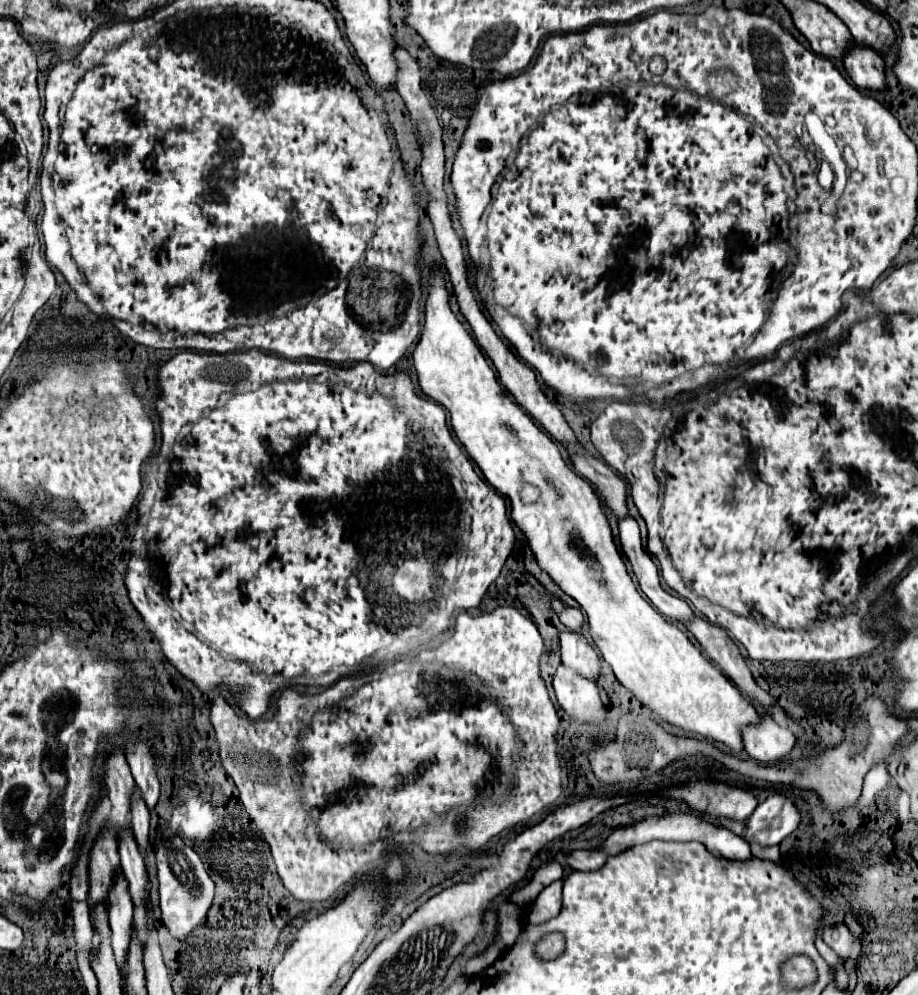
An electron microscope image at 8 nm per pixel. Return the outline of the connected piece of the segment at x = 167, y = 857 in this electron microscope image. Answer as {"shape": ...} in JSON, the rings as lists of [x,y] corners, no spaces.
{"shape":[[[172,836],[156,850],[156,868],[162,924],[176,940],[182,940],[204,920],[214,898],[214,882],[210,880],[198,854],[180,836]]]}

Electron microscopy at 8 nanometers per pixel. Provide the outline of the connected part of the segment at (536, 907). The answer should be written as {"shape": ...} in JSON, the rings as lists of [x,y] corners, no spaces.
{"shape":[[[556,880],[548,888],[544,888],[536,898],[536,902],[530,906],[528,922],[540,924],[554,918],[560,912],[560,906],[562,906],[560,900],[562,900],[562,880]]]}

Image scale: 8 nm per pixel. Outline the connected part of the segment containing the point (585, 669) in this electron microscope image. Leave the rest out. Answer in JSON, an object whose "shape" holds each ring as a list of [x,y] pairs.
{"shape":[[[564,628],[560,632],[560,646],[562,646],[562,662],[566,666],[580,670],[580,674],[584,674],[590,680],[598,678],[600,658],[582,632],[572,632]]]}

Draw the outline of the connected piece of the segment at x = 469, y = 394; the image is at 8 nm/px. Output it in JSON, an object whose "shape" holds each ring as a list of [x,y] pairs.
{"shape":[[[442,274],[432,276],[432,286],[426,302],[426,320],[422,336],[414,348],[414,366],[422,392],[440,402],[452,420],[452,428],[458,440],[468,450],[470,458],[478,464],[484,478],[504,496],[508,496],[512,512],[510,518],[524,532],[528,546],[538,562],[538,566],[560,586],[564,594],[574,598],[586,612],[586,622],[590,636],[598,646],[602,658],[614,670],[618,682],[632,690],[632,694],[646,704],[660,720],[682,728],[688,736],[698,736],[704,740],[724,744],[732,754],[744,750],[740,728],[758,722],[756,708],[748,698],[736,690],[734,682],[726,674],[702,656],[702,650],[690,642],[686,632],[676,624],[668,622],[648,600],[634,588],[628,576],[622,554],[614,544],[614,536],[602,504],[592,488],[592,484],[568,468],[558,444],[534,424],[534,420],[510,398],[506,390],[498,384],[494,370],[488,366],[482,350],[468,334],[468,330],[458,322],[448,304],[448,292],[444,288]]]}

